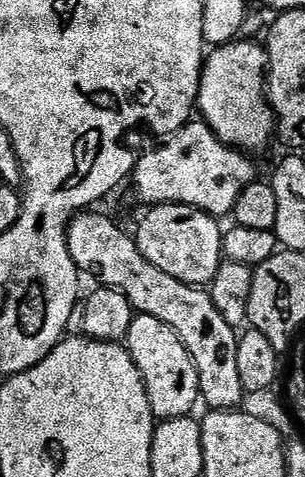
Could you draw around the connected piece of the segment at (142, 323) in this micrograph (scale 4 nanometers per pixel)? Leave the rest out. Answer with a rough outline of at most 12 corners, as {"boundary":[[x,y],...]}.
{"boundary":[[136,314],[126,347],[157,421],[189,415],[198,370],[178,334]]}

